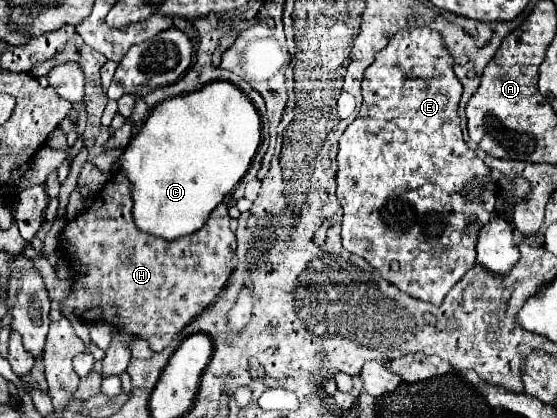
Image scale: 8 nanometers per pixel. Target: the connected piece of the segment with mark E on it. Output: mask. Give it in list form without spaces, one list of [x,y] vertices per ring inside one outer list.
[[[410,27],[410,29],[400,29],[380,51],[374,59],[374,63],[366,69],[364,81],[362,81],[362,107],[358,111],[358,117],[346,127],[346,131],[340,137],[340,151],[338,151],[338,171],[336,171],[336,195],[338,201],[344,209],[344,221],[342,221],[342,245],[344,249],[364,257],[374,269],[380,271],[380,275],[396,285],[398,289],[406,291],[412,297],[418,297],[422,301],[430,301],[434,305],[440,305],[446,293],[458,283],[458,279],[476,263],[476,231],[488,223],[488,219],[494,213],[494,181],[490,177],[490,169],[484,165],[482,159],[476,157],[476,153],[464,143],[462,131],[460,131],[460,119],[458,119],[458,101],[460,101],[460,81],[454,75],[454,63],[452,57],[442,47],[440,37],[436,31],[428,27]]]

